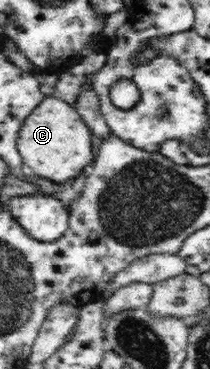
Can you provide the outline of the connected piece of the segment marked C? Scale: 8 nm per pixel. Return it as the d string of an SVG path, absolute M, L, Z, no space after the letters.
M60 95L46 98L24 118L16 138L17 149L20 150L24 162L38 174L58 184L73 180L92 162L92 144L90 130L82 122L81 114L74 106L66 102Z

